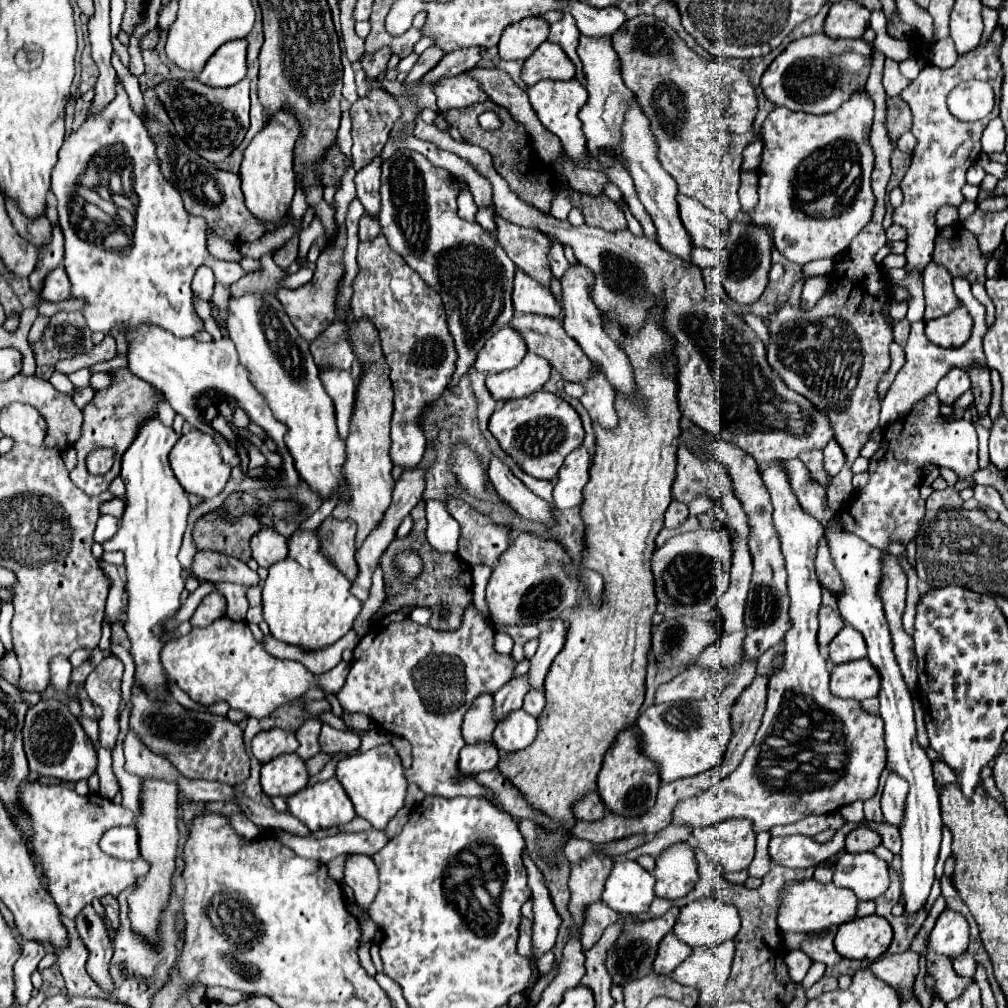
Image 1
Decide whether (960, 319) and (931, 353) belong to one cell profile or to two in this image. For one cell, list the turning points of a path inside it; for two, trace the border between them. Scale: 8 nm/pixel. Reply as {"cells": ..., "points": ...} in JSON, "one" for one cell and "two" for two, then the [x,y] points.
{"cells":"two","points":[[925,323],[925,334],[929,340],[933,341],[933,344],[952,349],[964,346],[971,337],[974,320],[968,308],[963,303],[960,303]]}

